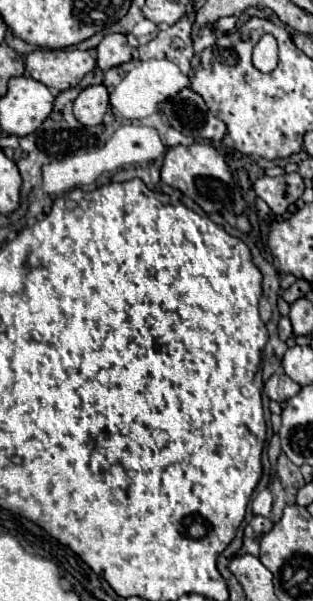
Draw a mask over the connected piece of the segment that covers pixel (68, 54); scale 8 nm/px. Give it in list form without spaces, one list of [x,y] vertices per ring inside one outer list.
[[[37,49],[25,59],[27,73],[57,91],[77,87],[79,81],[95,69],[95,65],[97,61],[93,53],[79,49]]]

